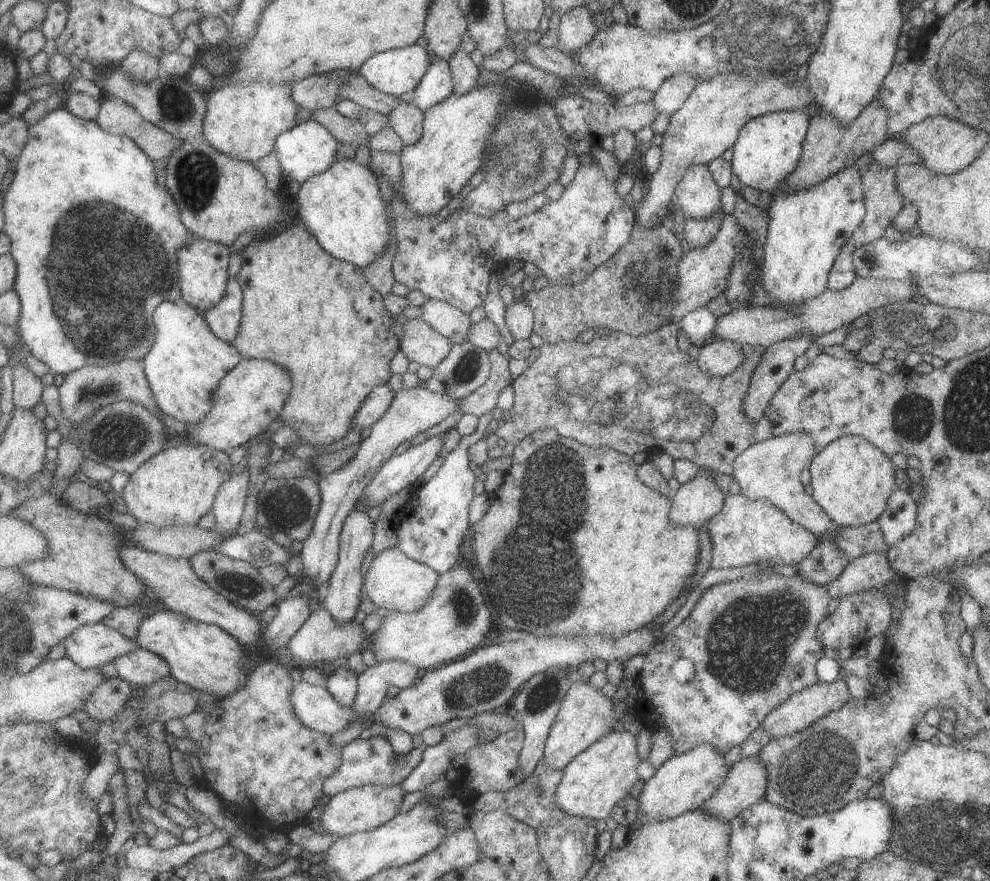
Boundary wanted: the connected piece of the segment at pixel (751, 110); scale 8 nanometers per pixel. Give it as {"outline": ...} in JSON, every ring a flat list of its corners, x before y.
{"outline":[[770,72,742,75,740,73,728,73,713,76,711,79,699,80,684,106,681,106,680,110,671,115,670,125,657,140,661,147,663,159,657,172,645,177,650,178,650,190,640,204,638,214,635,216,636,223,647,229,662,225,663,219,670,214,670,210,674,206,675,188,678,182,682,180,688,167,708,164,711,160,720,157,726,149,733,147,739,137,740,129,749,120,776,111,806,110,809,104,813,103,813,92,809,91,805,80,796,79,794,82,788,82,785,76,785,74,774,75]]}

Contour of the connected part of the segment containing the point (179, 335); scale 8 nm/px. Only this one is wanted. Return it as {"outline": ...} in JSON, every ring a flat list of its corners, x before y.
{"outline":[[182,301,180,304,163,302,156,308,156,340,142,361,161,412,195,425,212,410,214,390,222,378,242,359,232,343,220,340,210,330,200,311]]}

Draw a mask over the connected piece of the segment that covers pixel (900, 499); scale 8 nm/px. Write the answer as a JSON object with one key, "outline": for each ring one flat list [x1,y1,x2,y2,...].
{"outline":[[897,488,890,496,885,511,879,516,883,537,890,545,898,544,916,526,917,502,910,492]]}

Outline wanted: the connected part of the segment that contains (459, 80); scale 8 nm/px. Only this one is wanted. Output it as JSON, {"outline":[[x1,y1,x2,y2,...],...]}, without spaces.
{"outline":[[461,47,449,58,451,73,453,74,453,94,461,95,471,91,478,82,480,67,472,61,470,54]]}

